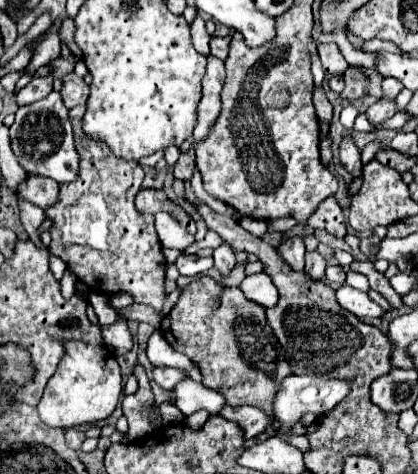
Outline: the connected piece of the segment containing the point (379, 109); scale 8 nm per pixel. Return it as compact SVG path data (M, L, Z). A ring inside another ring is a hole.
M380 98L376 104L372 104L368 110L366 110L366 116L372 124L378 124L378 122L384 122L388 118L392 118L394 114L398 112L398 106L394 100L386 100L386 98Z

